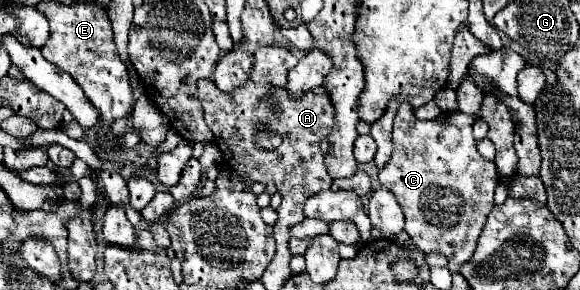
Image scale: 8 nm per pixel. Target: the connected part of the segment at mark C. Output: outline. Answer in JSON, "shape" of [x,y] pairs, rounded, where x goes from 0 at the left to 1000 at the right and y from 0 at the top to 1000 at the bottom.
{"shape":[[[690,352],[686,393],[679,407],[679,524],[669,566],[652,586],[652,621],[662,648],[683,676],[697,752],[700,752],[700,800],[707,807],[710,834],[728,869],[755,869],[769,883],[772,931],[779,945],[793,938],[793,924],[814,890],[821,862],[821,834],[834,793],[838,745],[852,710],[852,648],[862,621],[852,559],[834,552],[821,517],[821,483],[814,469],[817,407],[797,386],[766,386],[748,414],[724,414],[714,393],[714,366],[703,352]]]}

